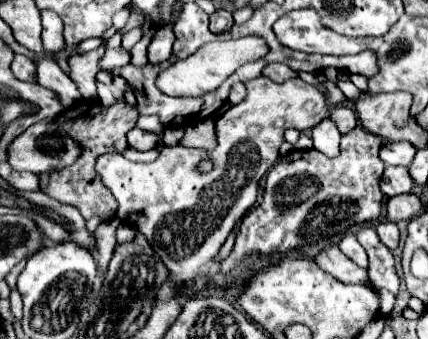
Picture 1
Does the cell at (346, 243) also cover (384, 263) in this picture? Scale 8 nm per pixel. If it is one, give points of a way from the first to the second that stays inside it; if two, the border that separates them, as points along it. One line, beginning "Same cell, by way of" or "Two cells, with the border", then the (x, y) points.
Two cells, with the border (356, 236), (358, 242), (360, 242), (362, 248), (364, 248), (366, 254), (368, 255), (369, 262), (367, 269)

